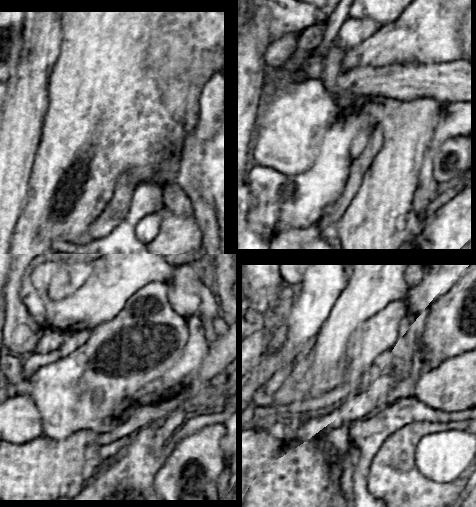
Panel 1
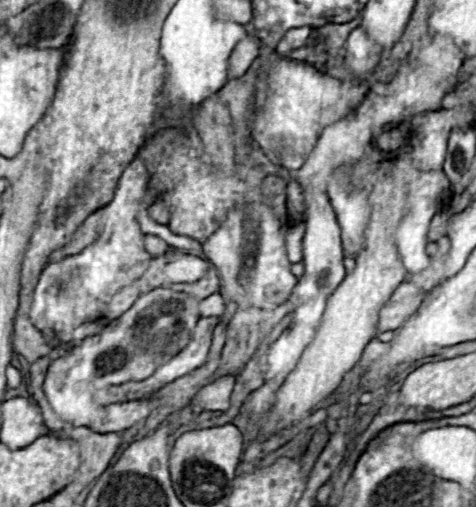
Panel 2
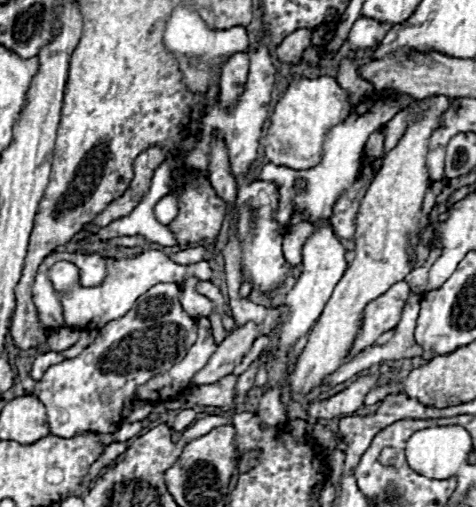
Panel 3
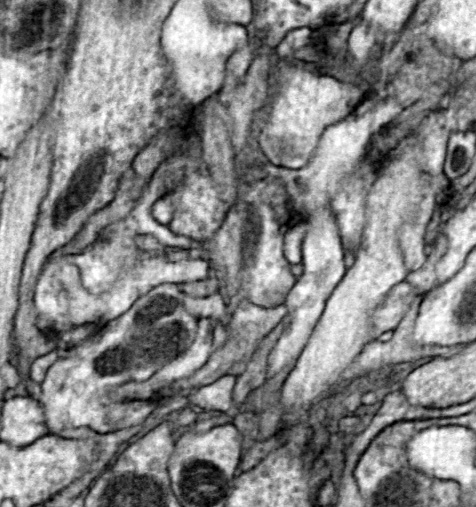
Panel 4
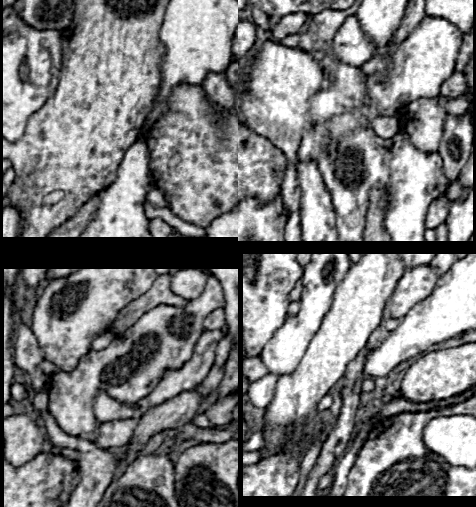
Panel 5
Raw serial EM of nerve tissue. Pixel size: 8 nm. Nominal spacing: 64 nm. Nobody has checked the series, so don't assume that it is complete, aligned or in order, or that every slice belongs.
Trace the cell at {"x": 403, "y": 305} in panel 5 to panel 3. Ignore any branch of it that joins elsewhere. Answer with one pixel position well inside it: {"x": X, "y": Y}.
{"x": 382, "y": 316}

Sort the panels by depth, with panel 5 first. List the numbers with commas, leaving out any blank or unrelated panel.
5, 2, 4, 3, 1

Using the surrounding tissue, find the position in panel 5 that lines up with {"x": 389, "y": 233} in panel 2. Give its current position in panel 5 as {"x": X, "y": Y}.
{"x": 385, "y": 220}

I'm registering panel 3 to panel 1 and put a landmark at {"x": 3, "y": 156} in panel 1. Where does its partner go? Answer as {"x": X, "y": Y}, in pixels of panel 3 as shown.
{"x": 24, "y": 137}

